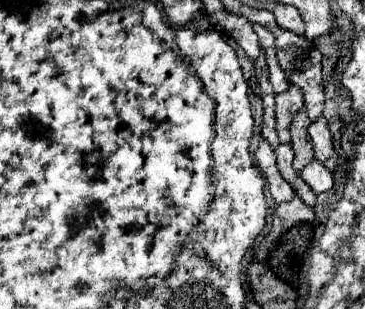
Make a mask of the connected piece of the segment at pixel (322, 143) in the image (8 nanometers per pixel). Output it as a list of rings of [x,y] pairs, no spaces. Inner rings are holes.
[[[324,117],[314,121],[308,127],[308,135],[310,135],[310,141],[314,145],[314,159],[320,161],[326,169],[334,171],[338,157],[336,157],[334,147],[332,147],[332,135],[328,131],[328,121]]]

